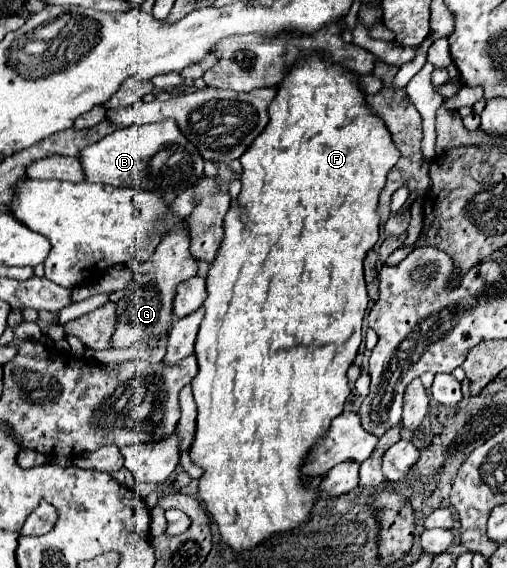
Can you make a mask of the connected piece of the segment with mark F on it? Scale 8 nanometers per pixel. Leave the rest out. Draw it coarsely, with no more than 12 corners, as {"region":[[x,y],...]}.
{"region":[[299,58],[239,158],[195,342],[233,550],[311,512],[401,154]]}

